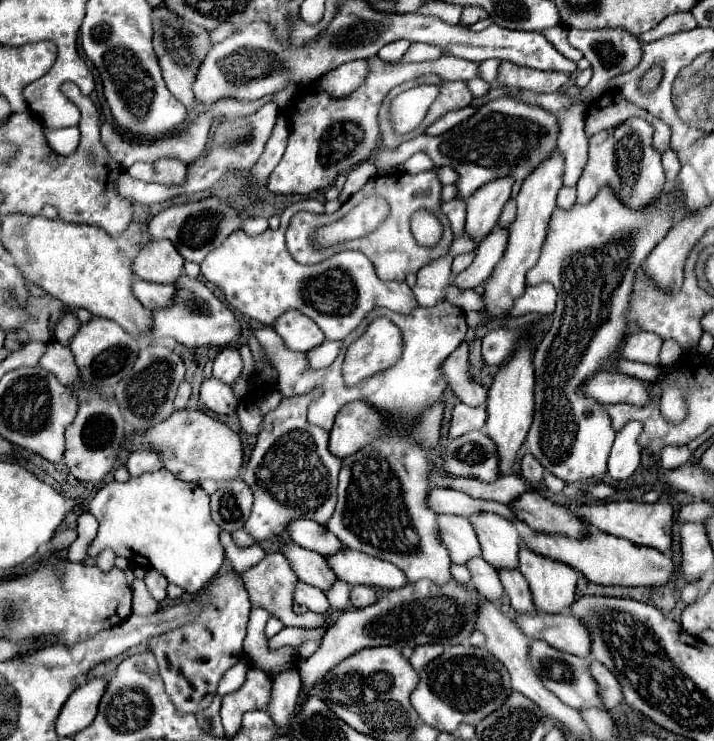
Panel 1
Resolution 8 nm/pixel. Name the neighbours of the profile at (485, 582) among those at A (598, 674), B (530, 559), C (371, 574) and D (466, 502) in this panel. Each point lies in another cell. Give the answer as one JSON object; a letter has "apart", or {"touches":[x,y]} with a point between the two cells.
{"A":"apart","B":"apart","C":"apart","D":"apart"}

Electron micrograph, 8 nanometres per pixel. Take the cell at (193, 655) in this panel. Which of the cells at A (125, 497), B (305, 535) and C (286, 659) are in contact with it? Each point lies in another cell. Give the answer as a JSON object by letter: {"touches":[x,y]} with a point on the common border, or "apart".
{"A":{"touches":[203,588]},"B":"apart","C":{"touches":[245,633]}}

